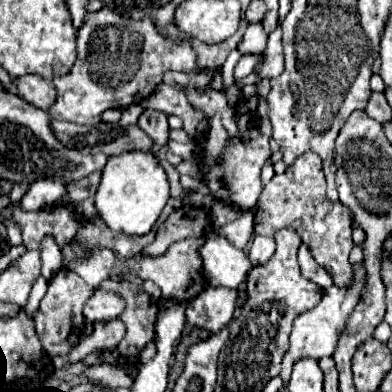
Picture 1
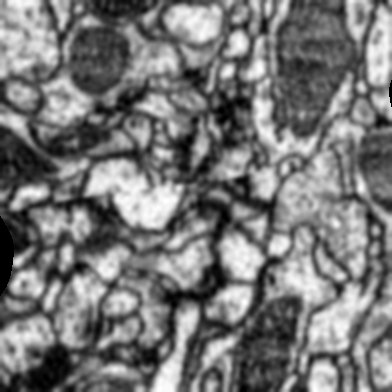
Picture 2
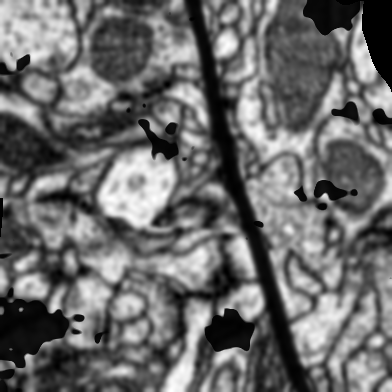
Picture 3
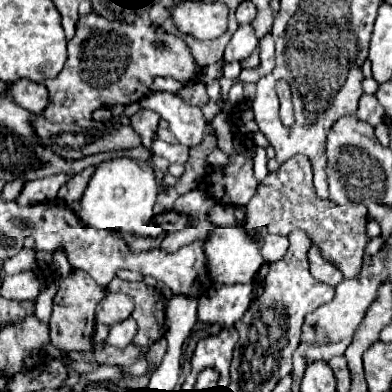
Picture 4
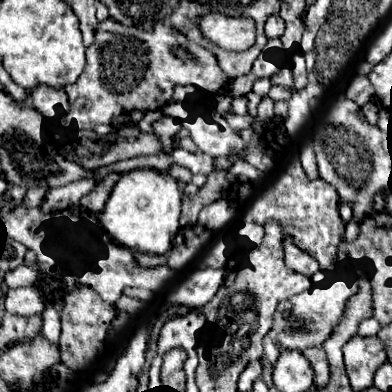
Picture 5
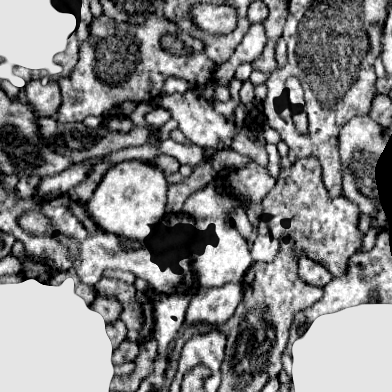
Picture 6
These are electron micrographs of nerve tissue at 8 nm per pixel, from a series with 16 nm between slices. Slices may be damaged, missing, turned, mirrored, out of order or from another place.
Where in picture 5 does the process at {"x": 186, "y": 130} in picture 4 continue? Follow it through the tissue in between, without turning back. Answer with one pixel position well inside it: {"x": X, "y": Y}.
{"x": 216, "y": 138}

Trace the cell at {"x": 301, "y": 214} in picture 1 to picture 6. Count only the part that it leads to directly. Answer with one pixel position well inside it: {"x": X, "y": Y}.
{"x": 326, "y": 229}

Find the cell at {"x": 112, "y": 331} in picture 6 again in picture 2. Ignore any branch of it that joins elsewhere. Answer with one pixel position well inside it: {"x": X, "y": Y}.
{"x": 125, "y": 331}

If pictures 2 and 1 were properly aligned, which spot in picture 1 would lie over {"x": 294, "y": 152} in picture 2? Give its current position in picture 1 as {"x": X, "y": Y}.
{"x": 310, "y": 148}

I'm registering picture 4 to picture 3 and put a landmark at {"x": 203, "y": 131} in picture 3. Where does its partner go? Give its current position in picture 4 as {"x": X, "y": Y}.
{"x": 179, "y": 142}

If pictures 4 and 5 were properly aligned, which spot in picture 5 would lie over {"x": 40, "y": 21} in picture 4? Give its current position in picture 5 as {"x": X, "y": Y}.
{"x": 58, "y": 26}

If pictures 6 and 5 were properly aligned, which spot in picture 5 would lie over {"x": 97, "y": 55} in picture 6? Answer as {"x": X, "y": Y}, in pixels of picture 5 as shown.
{"x": 104, "y": 61}

